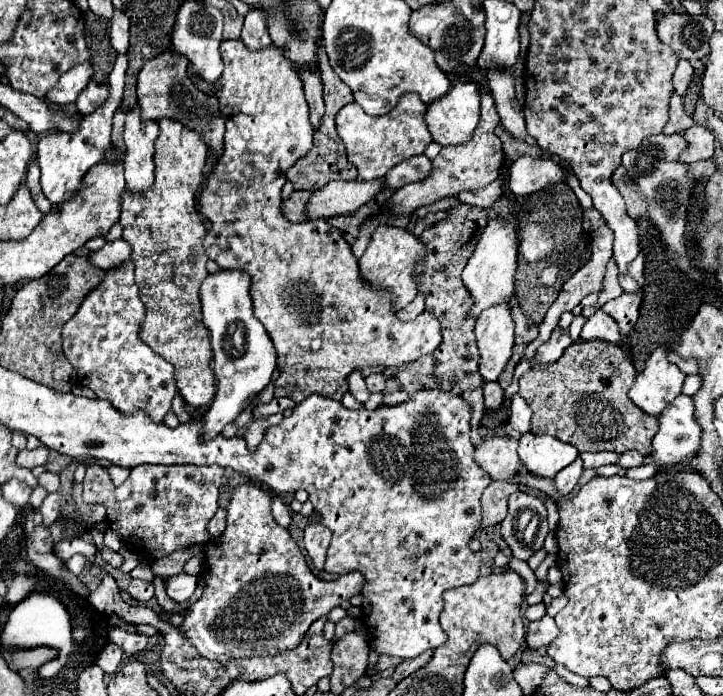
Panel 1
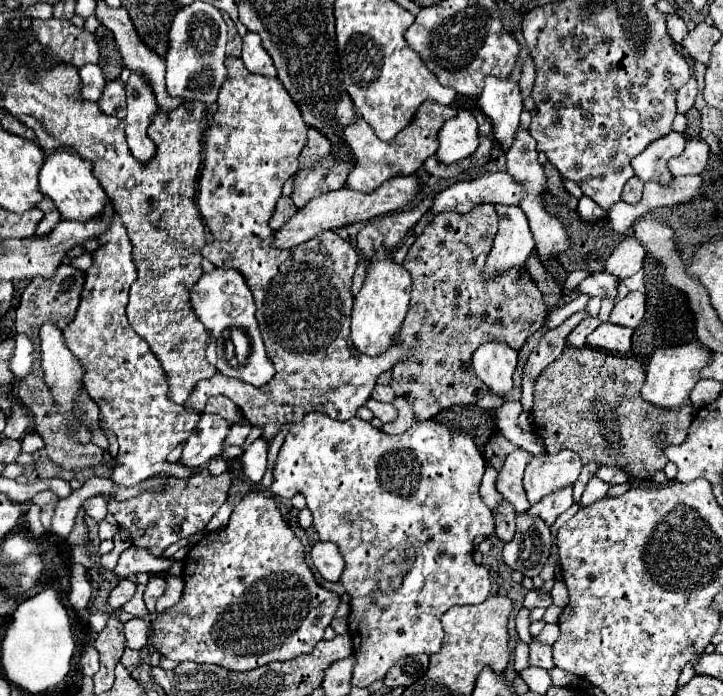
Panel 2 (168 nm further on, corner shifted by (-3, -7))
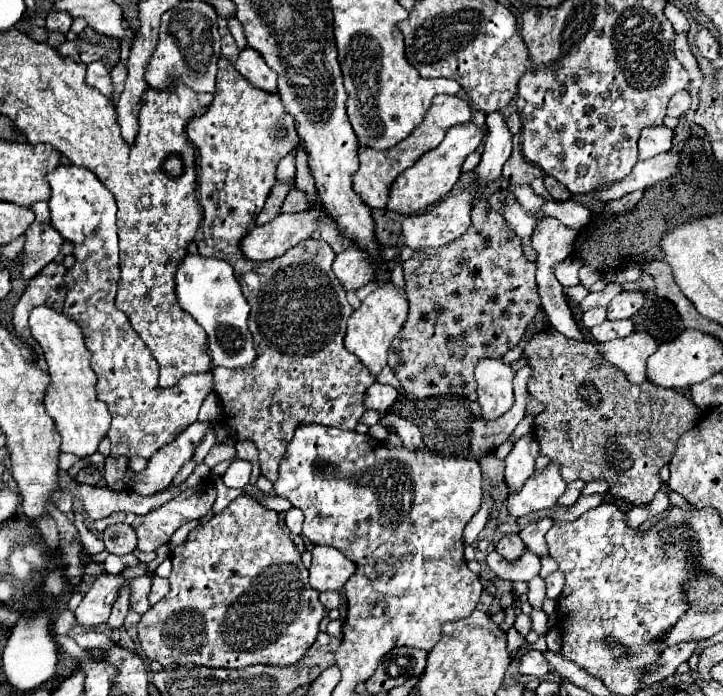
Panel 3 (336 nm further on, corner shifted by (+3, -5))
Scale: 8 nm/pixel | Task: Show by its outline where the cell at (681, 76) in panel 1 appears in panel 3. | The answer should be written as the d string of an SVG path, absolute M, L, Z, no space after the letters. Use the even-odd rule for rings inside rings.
M686 90L676 92L668 102L668 116L682 116L690 108L690 94Z

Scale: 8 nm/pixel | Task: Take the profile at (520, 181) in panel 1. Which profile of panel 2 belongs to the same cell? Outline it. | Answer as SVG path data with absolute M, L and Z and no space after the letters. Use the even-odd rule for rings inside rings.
M496 172L486 174L472 182L456 182L450 184L446 190L442 190L432 208L436 214L444 210L456 210L456 212L468 212L476 204L504 204L504 206L518 206L522 198L526 196L526 186L514 182L508 172Z

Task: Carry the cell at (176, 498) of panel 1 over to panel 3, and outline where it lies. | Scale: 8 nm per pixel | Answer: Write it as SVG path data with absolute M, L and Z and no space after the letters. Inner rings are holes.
M204 482L204 484L198 484L190 490L184 490L182 494L178 494L174 500L170 500L168 504L152 510L150 514L146 516L136 516L131 526L138 536L138 550L142 552L154 552L156 548L160 548L162 544L168 544L170 542L170 536L186 522L190 520L198 520L202 516L206 516L210 510L212 510L212 504L216 500L216 488L212 482Z

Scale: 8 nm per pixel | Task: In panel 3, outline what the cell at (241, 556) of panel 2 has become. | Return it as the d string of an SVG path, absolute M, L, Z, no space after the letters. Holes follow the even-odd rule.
M248 494L238 496L234 502L230 502L230 506L226 510L214 514L208 522L198 524L186 536L184 544L176 546L170 552L170 562L172 562L172 572L168 576L168 580L170 580L168 596L164 596L164 600L154 604L138 622L138 640L140 640L140 646L142 646L144 654L150 660L160 662L162 666L168 666L168 664L180 664L180 666L192 664L192 666L206 666L206 668L246 668L246 666L254 666L254 664L292 666L298 660L302 660L304 654L308 652L308 648L314 644L314 640L318 636L318 624L320 624L320 620L324 616L322 604L318 600L318 592L312 590L310 584L308 584L308 570L304 568L294 542L278 526L278 514L274 510L268 510L268 508L260 506L252 496L248 496Z

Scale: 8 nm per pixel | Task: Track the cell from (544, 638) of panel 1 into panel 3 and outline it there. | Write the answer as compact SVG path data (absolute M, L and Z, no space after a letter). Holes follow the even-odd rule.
M530 650L520 658L520 674L530 676L546 676L548 674L548 660L540 650Z

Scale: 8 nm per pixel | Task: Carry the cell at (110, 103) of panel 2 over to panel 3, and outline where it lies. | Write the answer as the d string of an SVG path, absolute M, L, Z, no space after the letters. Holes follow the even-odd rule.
M116 64L112 68L112 84L114 84L114 100L118 100L118 96L124 90L124 80L126 80L126 66L124 64Z

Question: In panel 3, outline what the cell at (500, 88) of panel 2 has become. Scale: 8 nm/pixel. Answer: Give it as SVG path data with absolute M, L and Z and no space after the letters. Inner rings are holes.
M500 112L486 116L488 134L482 152L482 162L476 166L476 186L488 188L494 180L502 176L502 166L512 152L512 134Z

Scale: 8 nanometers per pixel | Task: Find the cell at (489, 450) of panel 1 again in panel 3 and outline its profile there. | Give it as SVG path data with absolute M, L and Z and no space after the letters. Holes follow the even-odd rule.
M532 434L522 436L514 444L506 458L506 482L510 492L516 492L536 472L536 456L538 440Z

